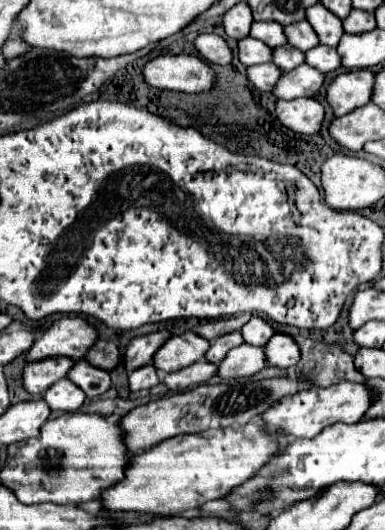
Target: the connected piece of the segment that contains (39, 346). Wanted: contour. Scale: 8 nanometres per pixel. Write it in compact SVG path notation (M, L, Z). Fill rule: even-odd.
M63 317L55 321L37 339L25 355L25 361L41 361L47 357L69 357L79 361L87 349L97 341L97 331L79 317Z

